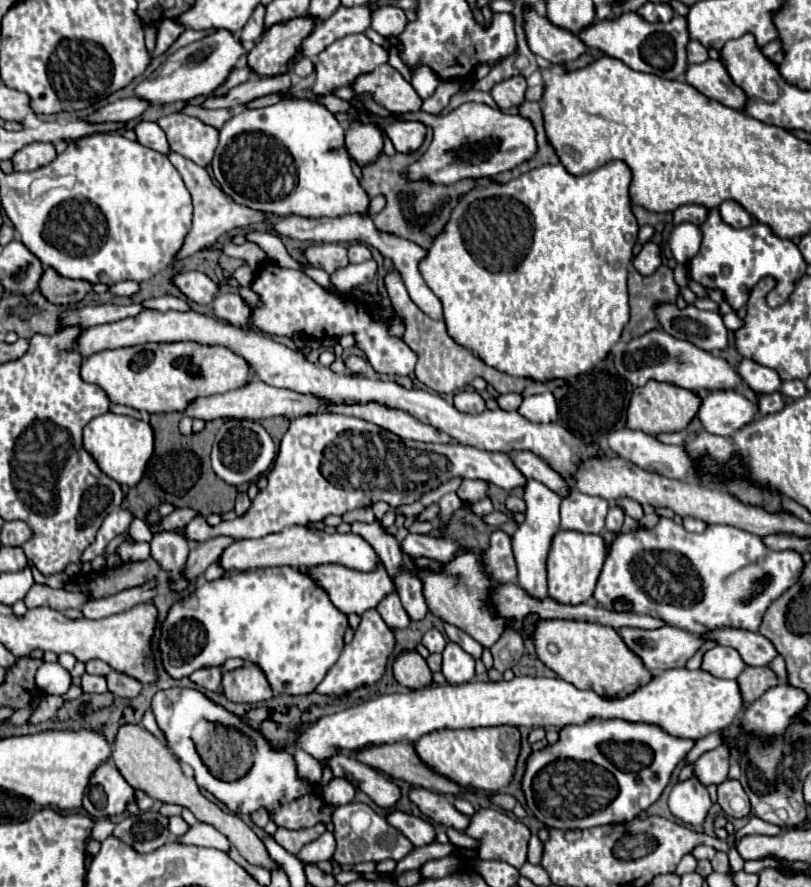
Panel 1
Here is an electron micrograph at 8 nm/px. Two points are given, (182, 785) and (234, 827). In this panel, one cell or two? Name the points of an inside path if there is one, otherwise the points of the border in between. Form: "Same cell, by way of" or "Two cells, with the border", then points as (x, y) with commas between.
Same cell, by way of (206, 812)

